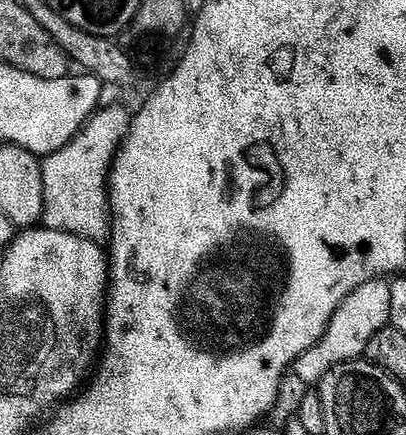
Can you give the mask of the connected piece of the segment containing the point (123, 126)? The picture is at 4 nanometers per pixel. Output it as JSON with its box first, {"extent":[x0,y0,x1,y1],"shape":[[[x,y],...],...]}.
{"extent":[42,105,130,237],"shape":[[[116,105],[113,111],[101,110],[99,114],[88,120],[83,131],[67,143],[60,151],[51,152],[48,159],[42,163],[42,198],[44,200],[44,215],[49,228],[58,231],[68,231],[72,235],[93,237],[109,230],[110,208],[108,206],[108,190],[106,184],[110,174],[113,158],[120,150],[120,144],[128,133],[130,122],[129,112],[124,112],[122,106]]]}

